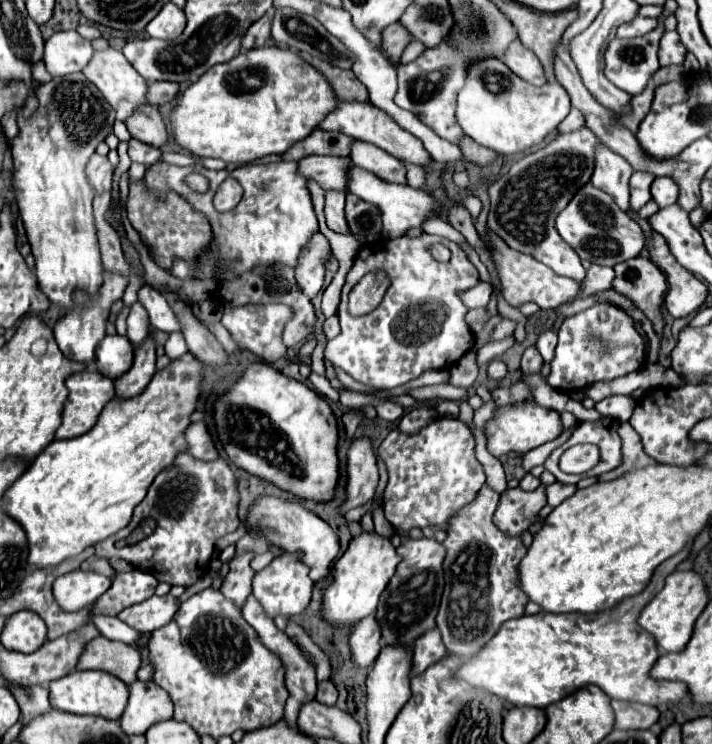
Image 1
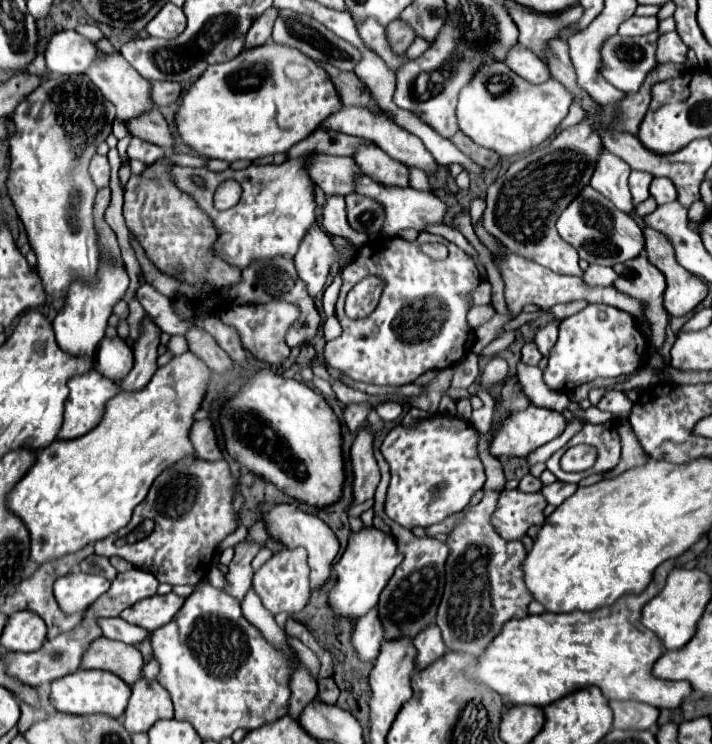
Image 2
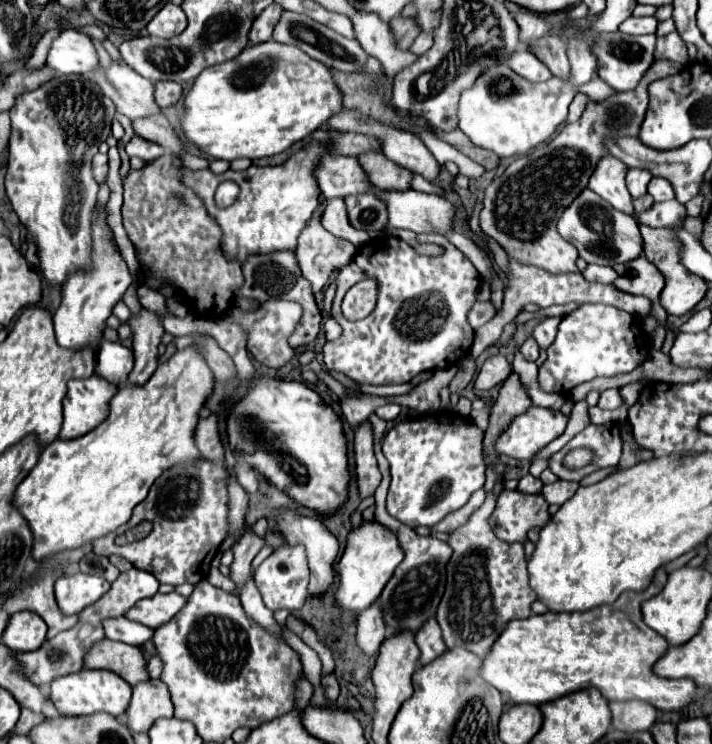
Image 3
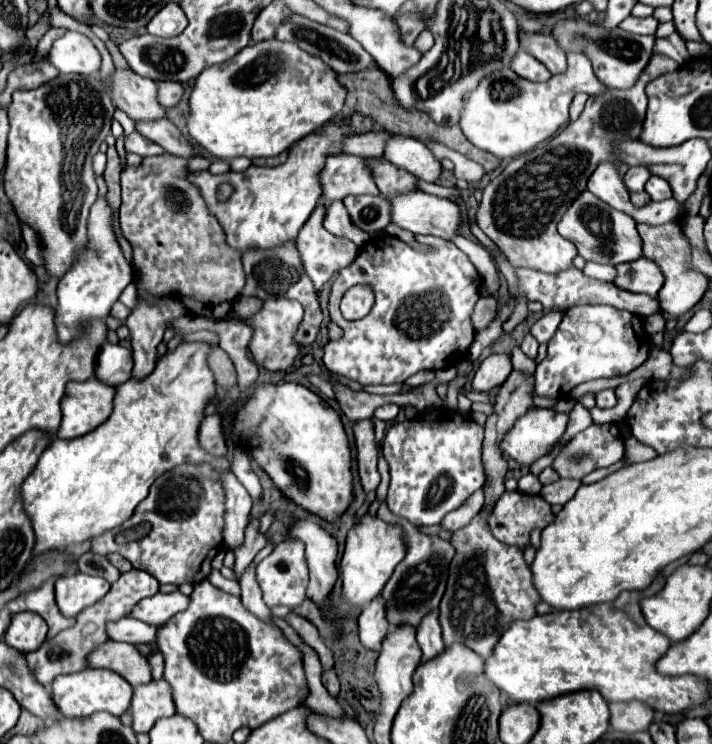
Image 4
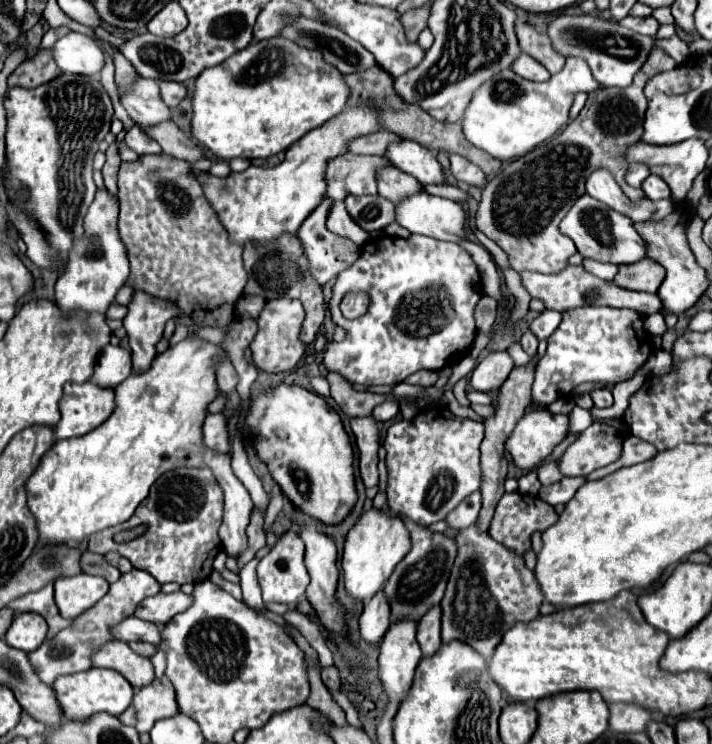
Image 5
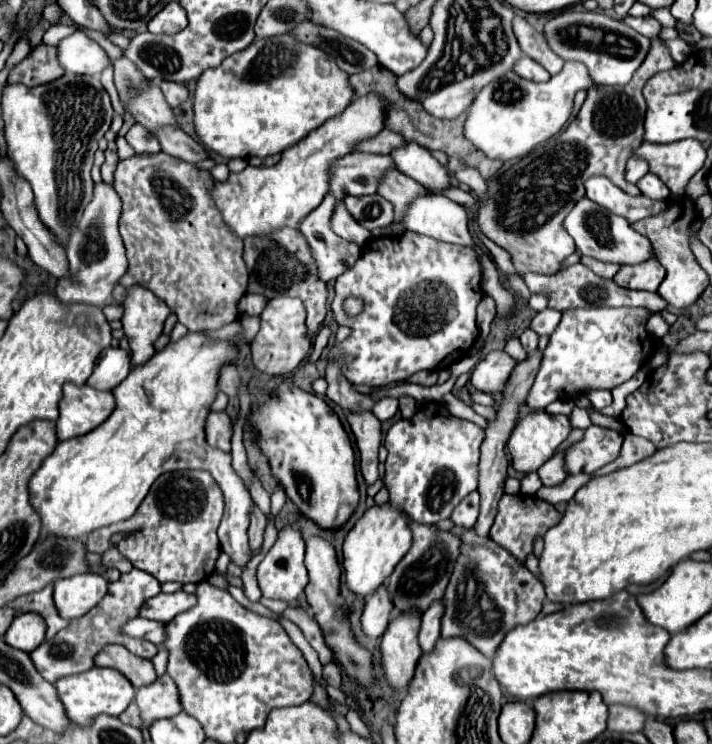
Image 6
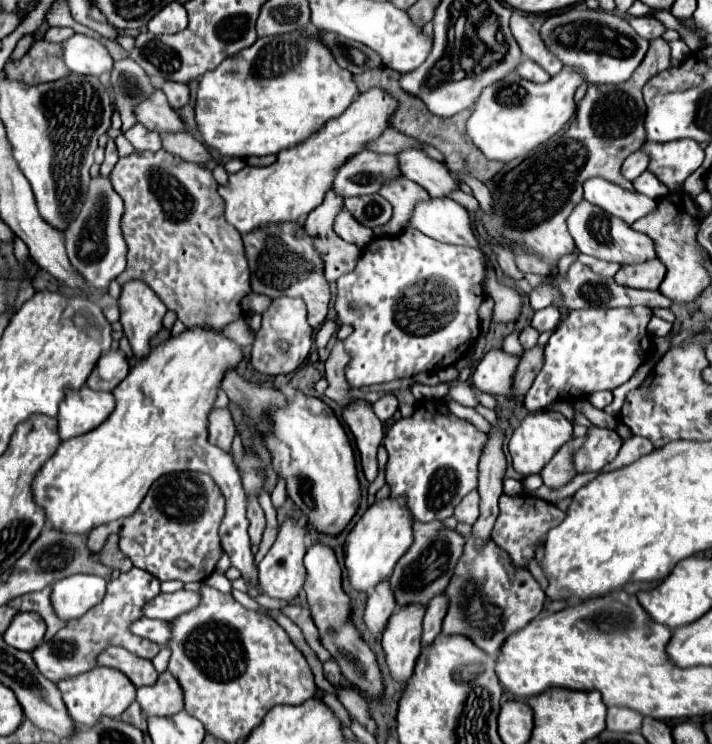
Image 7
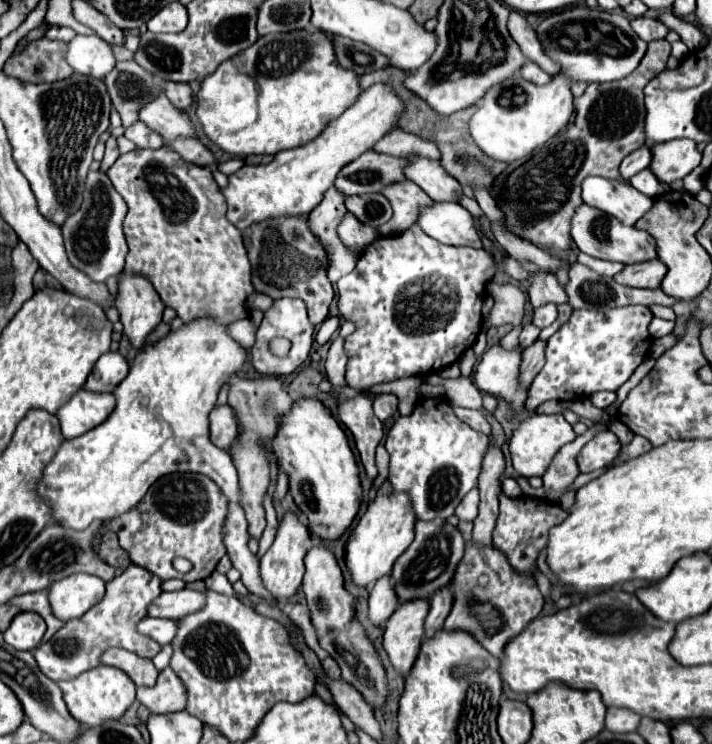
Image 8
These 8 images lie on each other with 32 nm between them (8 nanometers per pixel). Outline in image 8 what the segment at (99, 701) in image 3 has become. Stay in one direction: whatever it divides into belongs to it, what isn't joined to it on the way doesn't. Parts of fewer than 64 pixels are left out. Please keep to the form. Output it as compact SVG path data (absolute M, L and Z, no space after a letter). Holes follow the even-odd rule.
M98 666L94 670L82 672L74 680L68 682L58 682L58 686L64 692L64 702L70 710L70 714L80 720L86 728L100 726L104 720L120 720L124 712L134 704L136 700L136 684L118 668L114 666Z

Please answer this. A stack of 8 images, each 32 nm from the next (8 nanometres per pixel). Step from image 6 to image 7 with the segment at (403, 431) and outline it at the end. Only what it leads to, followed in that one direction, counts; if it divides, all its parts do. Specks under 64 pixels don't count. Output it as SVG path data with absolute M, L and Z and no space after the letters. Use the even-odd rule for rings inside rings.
M422 400L416 412L410 418L396 420L384 438L384 446L390 456L386 466L386 482L392 488L392 496L396 498L404 494L408 498L408 508L414 520L420 520L420 522L446 520L448 516L452 516L456 504L460 504L460 500L478 484L478 462L480 462L480 452L486 444L486 438L488 436L484 432L456 418L448 410L444 400Z

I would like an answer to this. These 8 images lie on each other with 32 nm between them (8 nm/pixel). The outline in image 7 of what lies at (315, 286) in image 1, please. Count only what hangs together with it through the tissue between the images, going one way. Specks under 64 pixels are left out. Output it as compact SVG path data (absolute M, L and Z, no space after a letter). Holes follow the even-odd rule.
M328 190L324 202L318 208L314 208L304 222L306 232L312 236L314 246L318 248L324 260L324 276L330 282L336 282L342 274L352 272L356 260L360 258L360 248L344 242L334 232L334 220L340 214L340 208L344 208L342 204L344 198Z

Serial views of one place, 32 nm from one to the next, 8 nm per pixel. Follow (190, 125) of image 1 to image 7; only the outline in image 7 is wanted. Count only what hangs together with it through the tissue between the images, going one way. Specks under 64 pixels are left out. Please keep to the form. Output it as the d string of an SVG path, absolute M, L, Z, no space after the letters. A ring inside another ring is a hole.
M300 32L264 36L250 48L224 60L216 70L206 72L196 92L196 122L208 146L214 146L224 156L248 158L278 154L280 150L294 148L308 140L312 132L318 132L328 120L340 116L352 100L358 96L358 88L352 74L332 60L332 52L320 44L320 40L304 40Z

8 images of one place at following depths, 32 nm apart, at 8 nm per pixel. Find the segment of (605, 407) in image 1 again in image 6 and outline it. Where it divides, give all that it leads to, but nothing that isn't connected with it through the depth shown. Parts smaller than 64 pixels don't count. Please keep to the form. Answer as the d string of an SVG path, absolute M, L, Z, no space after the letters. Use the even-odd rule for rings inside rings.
M594 390L594 392L588 394L588 398L590 398L590 402L592 402L592 406L594 406L596 410L602 410L604 406L612 404L612 394L610 394L610 390Z

